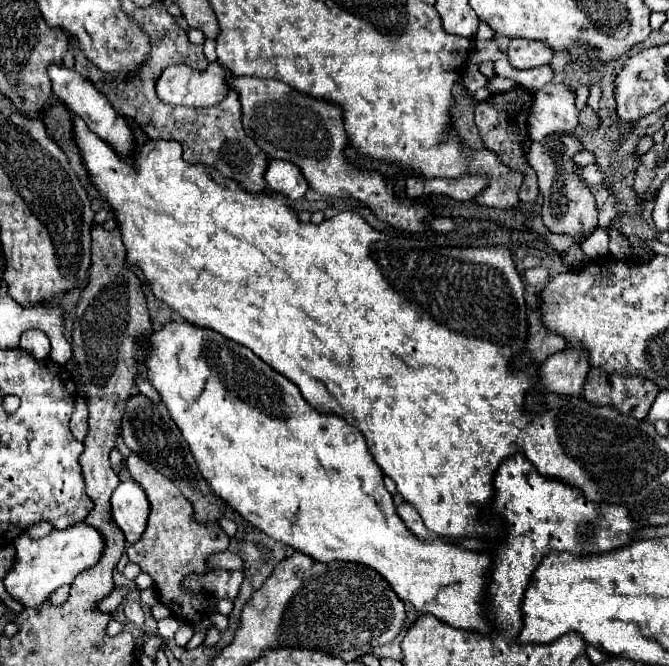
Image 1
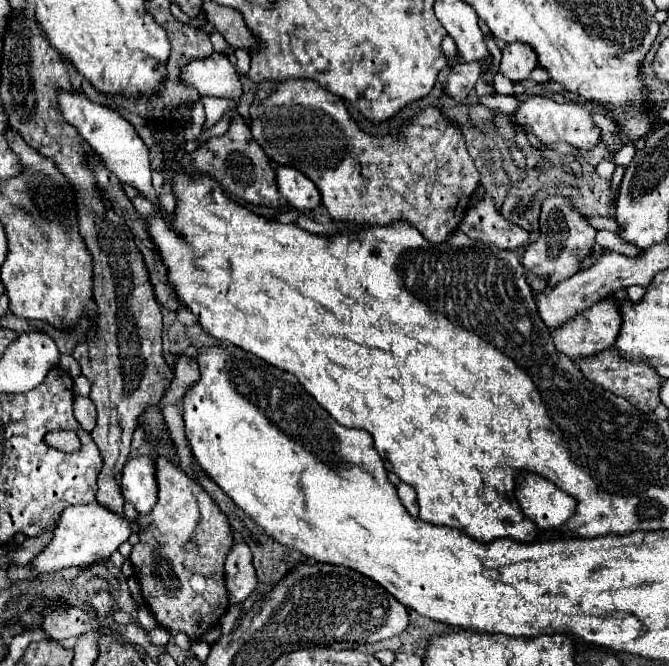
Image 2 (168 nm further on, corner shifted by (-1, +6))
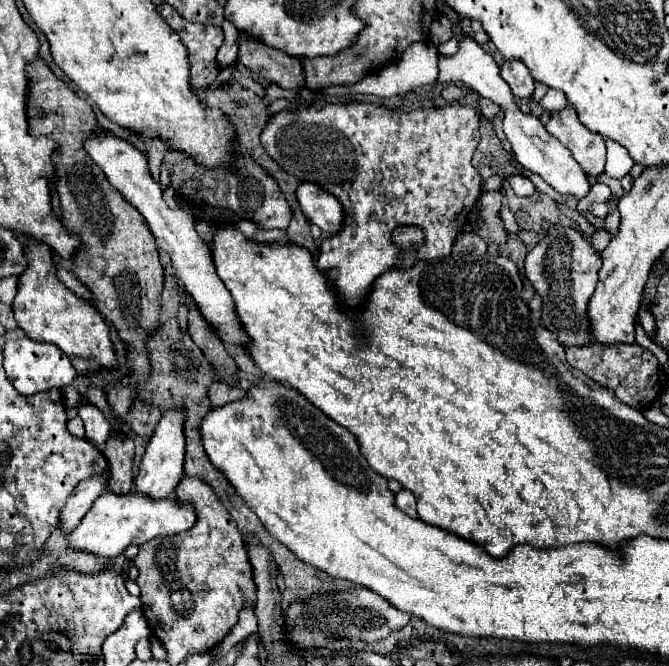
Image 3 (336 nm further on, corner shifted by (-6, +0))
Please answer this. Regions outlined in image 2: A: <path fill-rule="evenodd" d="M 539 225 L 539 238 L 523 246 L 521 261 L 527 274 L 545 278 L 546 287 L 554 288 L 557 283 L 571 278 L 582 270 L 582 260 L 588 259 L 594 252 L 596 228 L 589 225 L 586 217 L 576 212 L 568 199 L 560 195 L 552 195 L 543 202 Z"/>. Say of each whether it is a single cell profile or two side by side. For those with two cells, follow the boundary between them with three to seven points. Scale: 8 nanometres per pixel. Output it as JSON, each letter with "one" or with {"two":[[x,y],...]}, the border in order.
{"A":"one"}

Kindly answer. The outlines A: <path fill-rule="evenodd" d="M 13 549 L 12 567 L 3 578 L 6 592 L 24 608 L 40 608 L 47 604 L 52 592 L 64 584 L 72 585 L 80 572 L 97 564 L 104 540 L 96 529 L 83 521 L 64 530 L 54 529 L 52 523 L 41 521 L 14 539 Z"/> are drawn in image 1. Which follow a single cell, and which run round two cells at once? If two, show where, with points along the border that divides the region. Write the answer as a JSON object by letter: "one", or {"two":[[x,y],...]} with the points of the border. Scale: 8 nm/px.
{"A":{"two":[[27,530],[32,536],[40,537],[54,530]]}}

